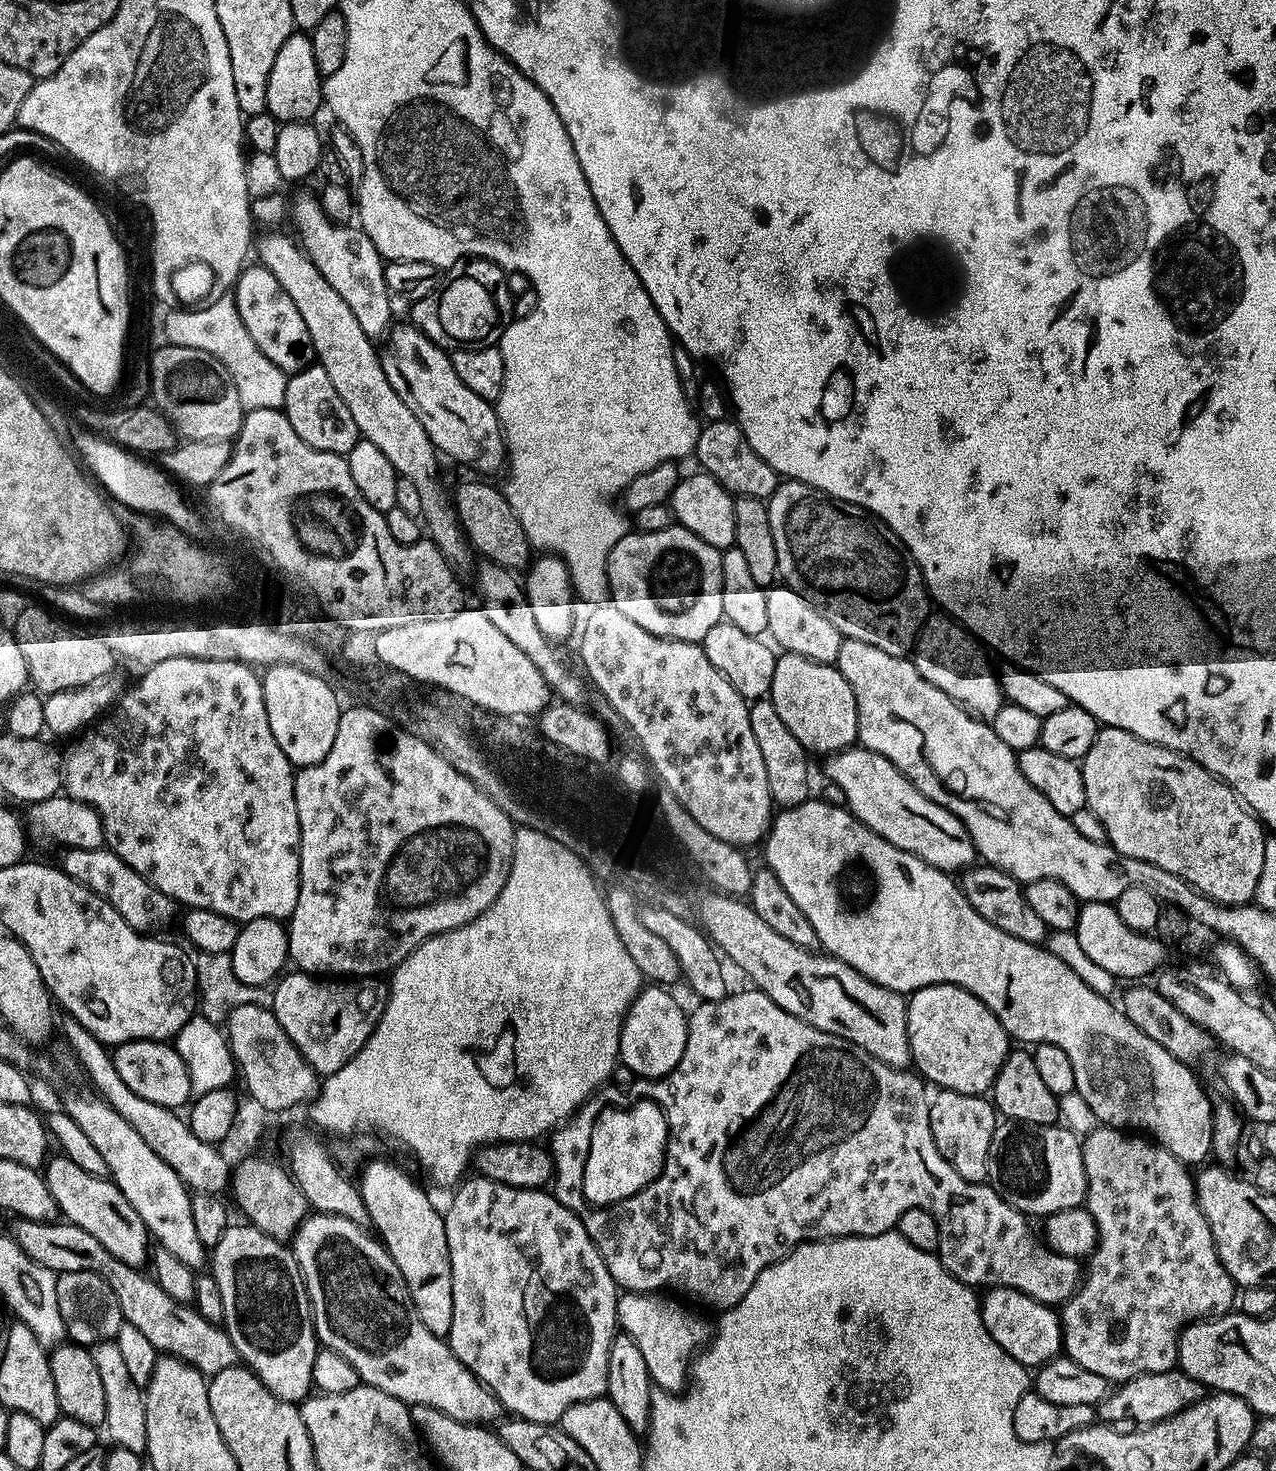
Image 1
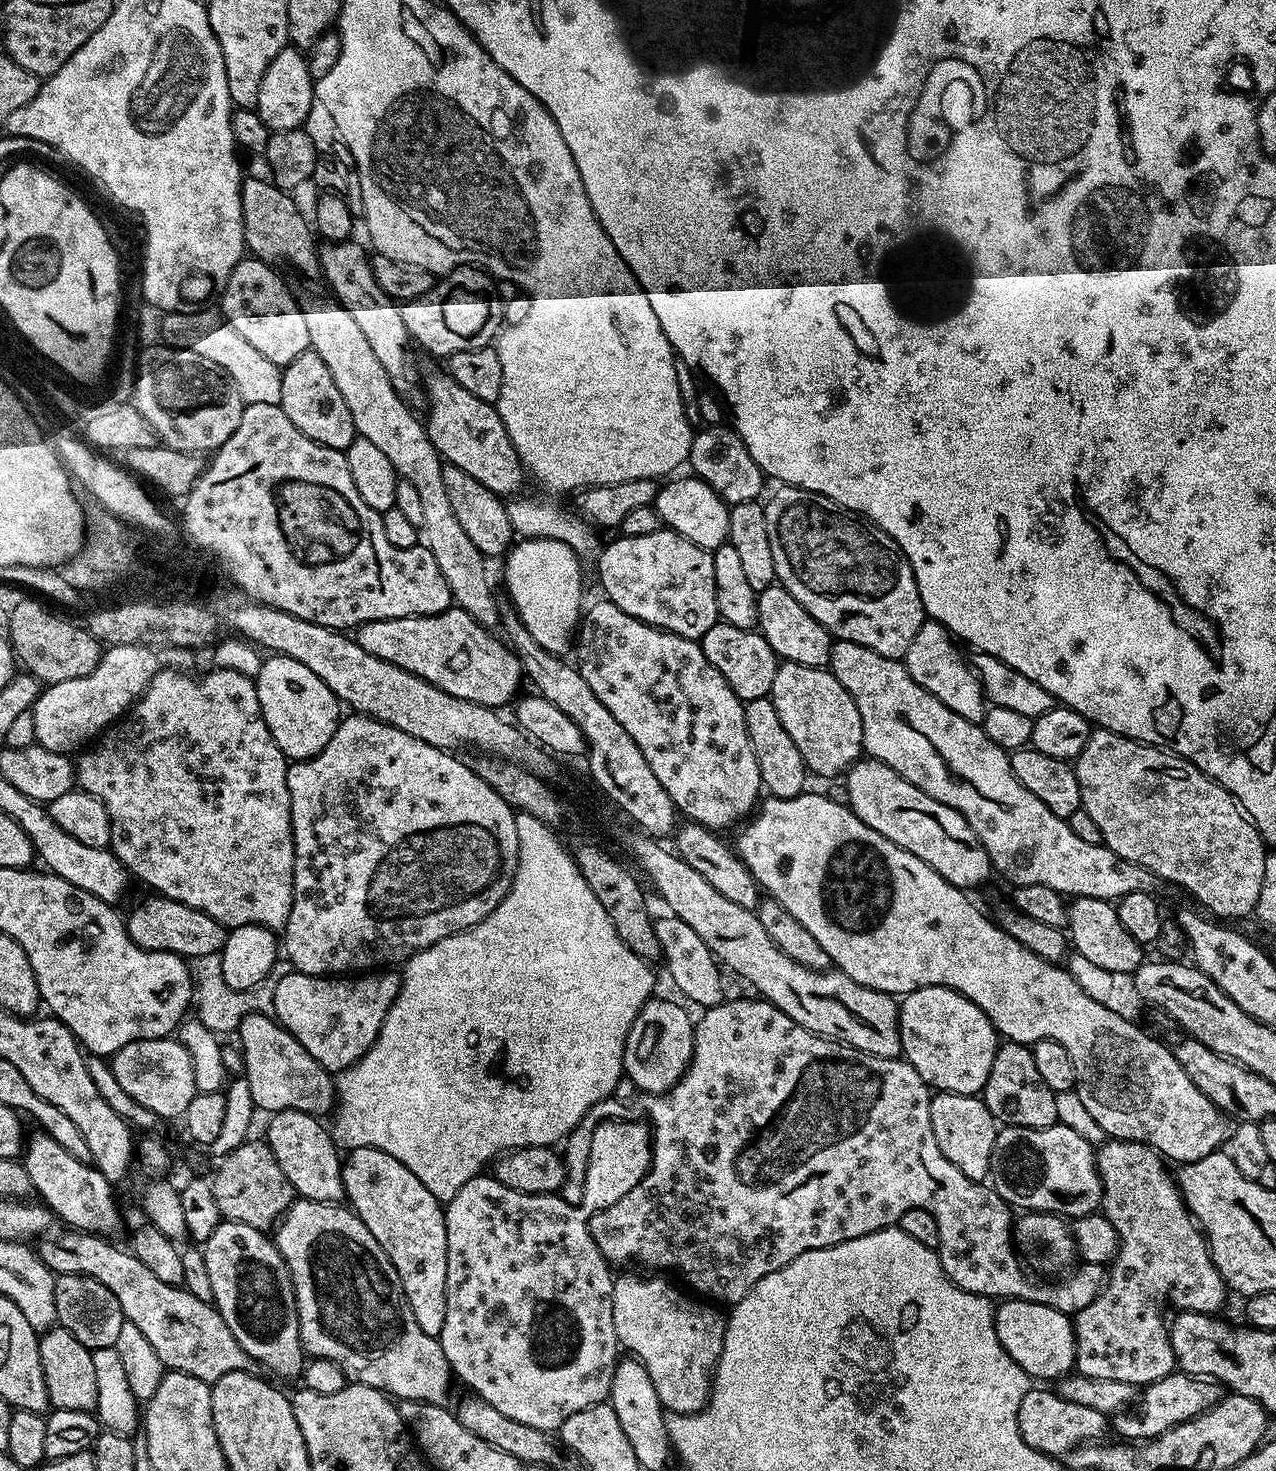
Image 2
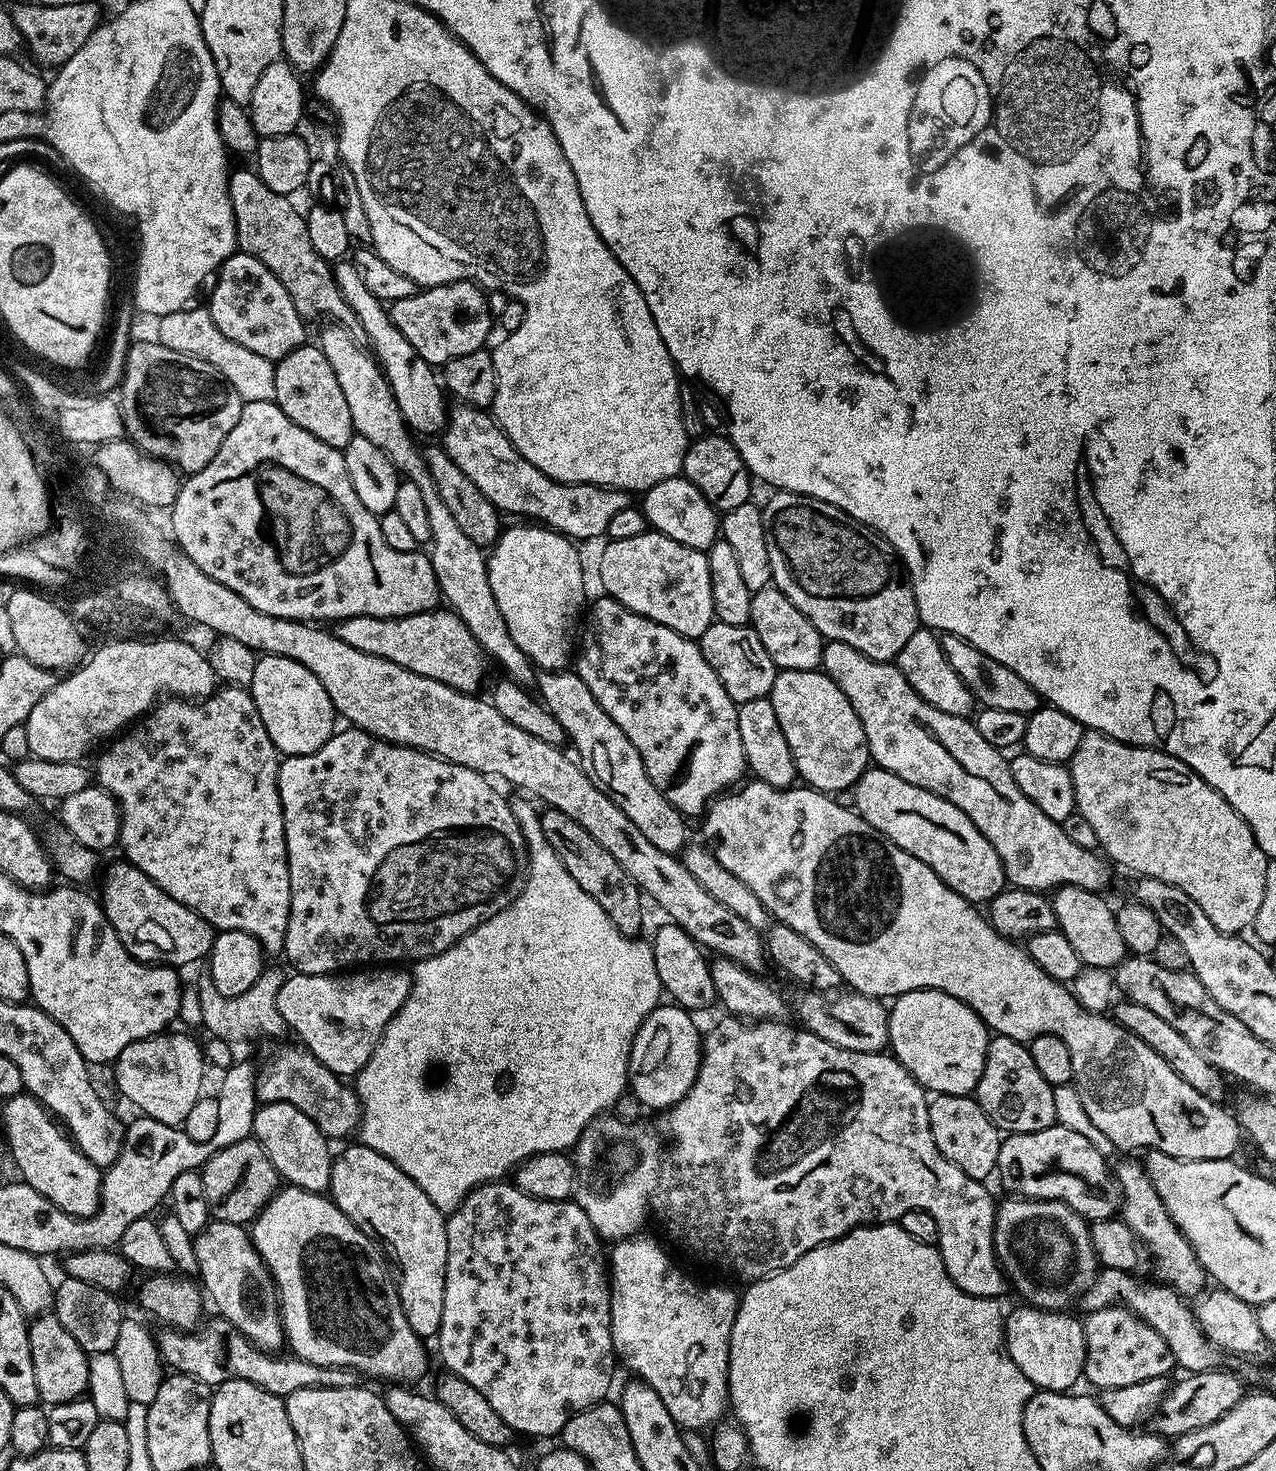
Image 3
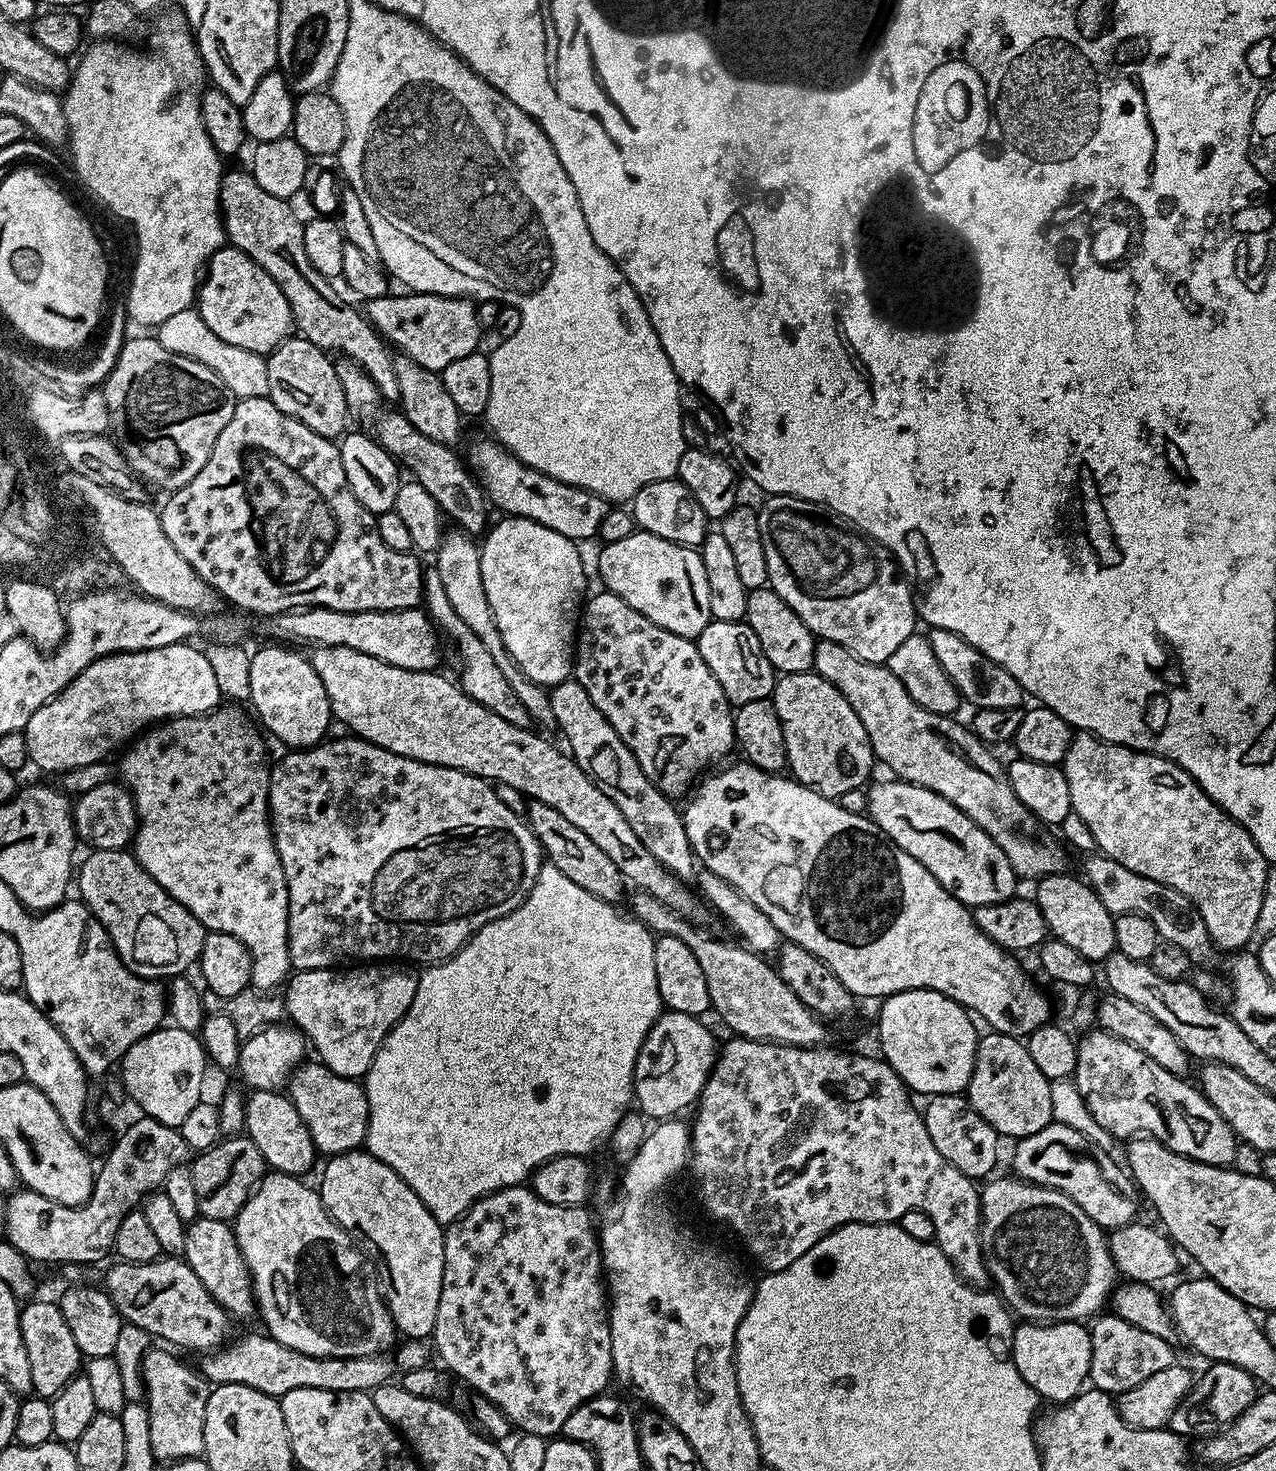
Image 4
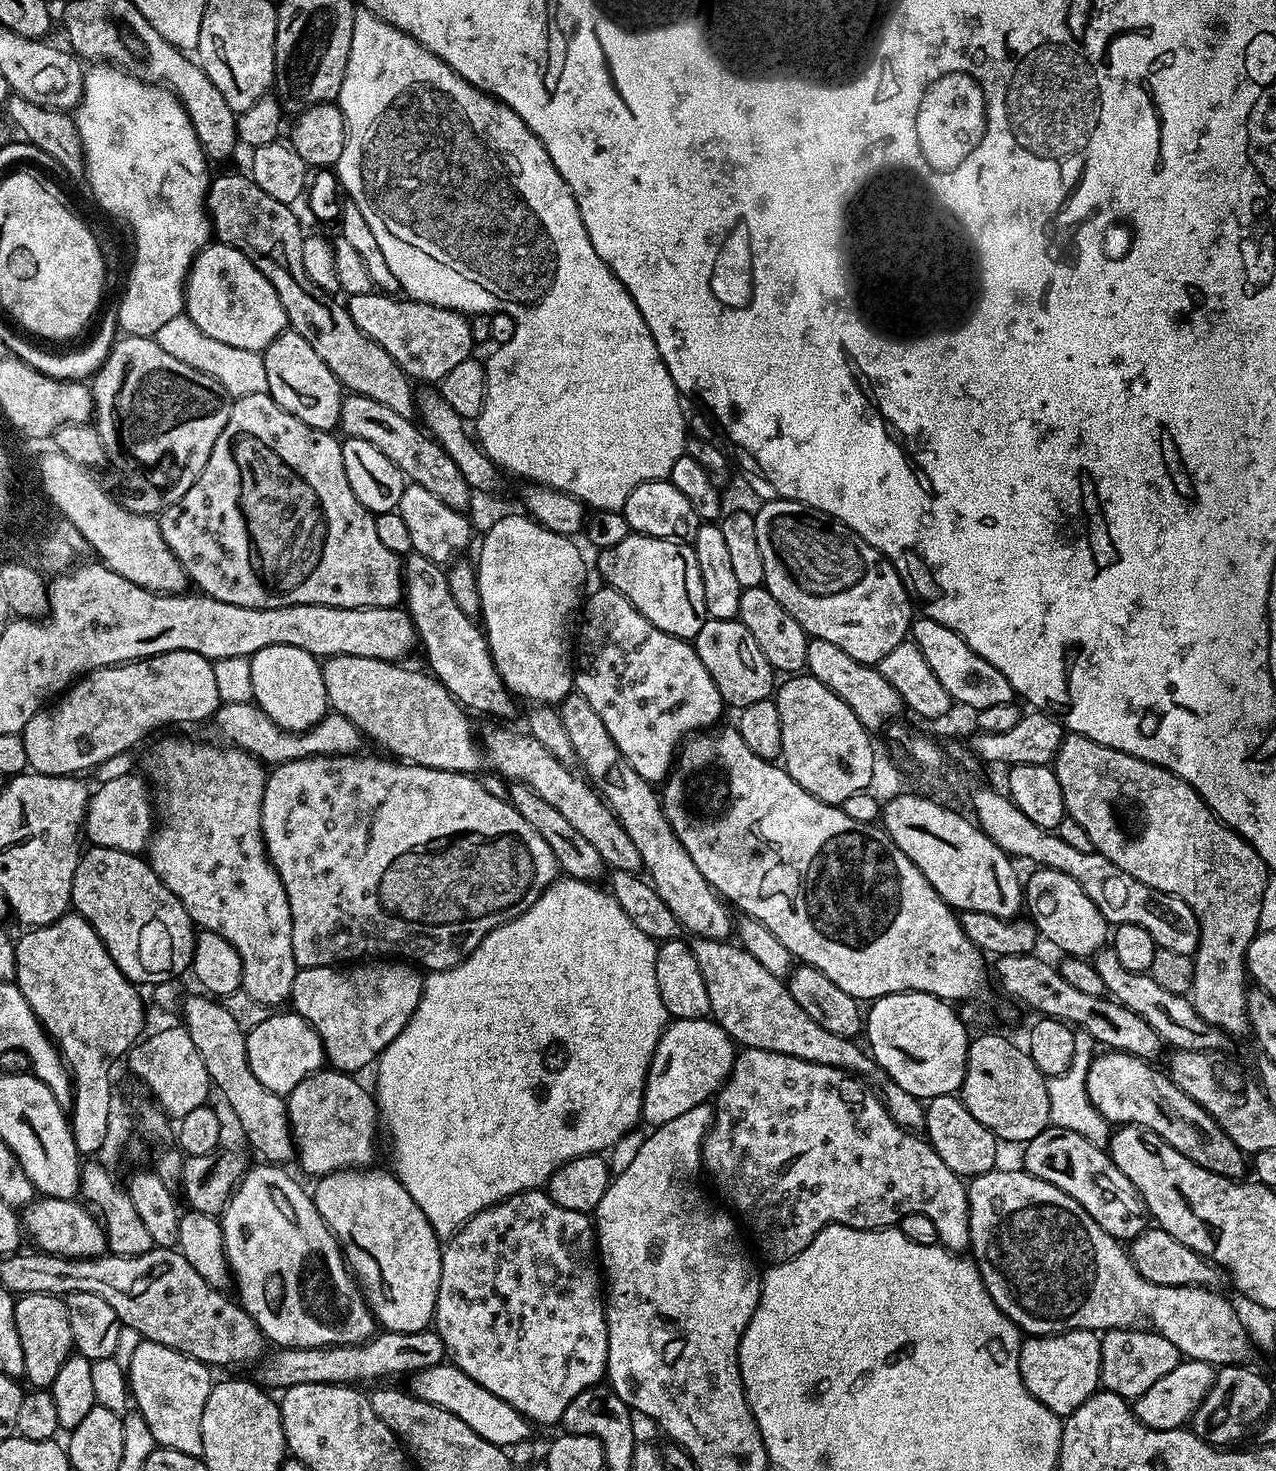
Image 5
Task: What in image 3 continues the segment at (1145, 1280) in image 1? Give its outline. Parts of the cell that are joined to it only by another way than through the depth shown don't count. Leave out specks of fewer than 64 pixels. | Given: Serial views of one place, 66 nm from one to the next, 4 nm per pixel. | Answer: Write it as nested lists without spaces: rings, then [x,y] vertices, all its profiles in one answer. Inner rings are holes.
[[[1124,1158],[1124,1161],[1114,1168],[1114,1179],[1120,1186],[1122,1197],[1119,1215],[1142,1241],[1150,1260],[1152,1256],[1152,1264],[1156,1267],[1155,1279],[1175,1288],[1185,1298],[1195,1297],[1206,1288],[1204,1268],[1182,1230],[1178,1230],[1174,1218],[1170,1218],[1166,1206],[1162,1204],[1162,1198],[1158,1196],[1158,1190],[1154,1190],[1154,1182],[1150,1182],[1143,1163],[1139,1159],[1132,1159],[1136,1158]],[[1113,1306],[1094,1310],[1083,1317],[1084,1337],[1086,1338],[1086,1362],[1084,1363],[1083,1379],[1089,1380],[1096,1390],[1117,1388],[1118,1386],[1130,1386],[1134,1382],[1146,1382],[1146,1378],[1158,1378],[1168,1376],[1174,1361],[1166,1342],[1144,1320],[1138,1319],[1130,1309],[1123,1306]]]

